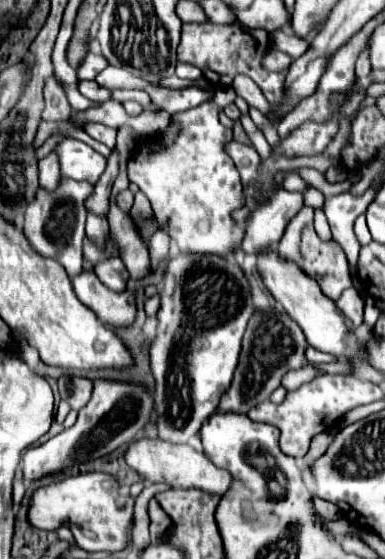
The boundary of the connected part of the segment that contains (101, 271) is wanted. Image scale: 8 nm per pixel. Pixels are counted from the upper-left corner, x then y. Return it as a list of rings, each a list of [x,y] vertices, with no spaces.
[[[119,257],[97,263],[95,275],[101,279],[103,285],[107,285],[111,291],[117,291],[117,293],[121,293],[129,281],[129,273],[127,273],[127,269]]]

